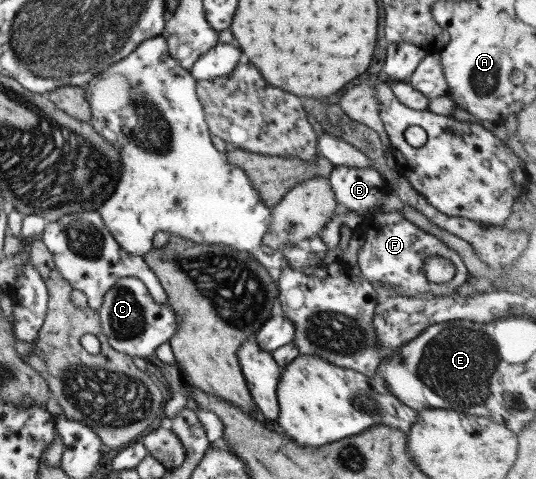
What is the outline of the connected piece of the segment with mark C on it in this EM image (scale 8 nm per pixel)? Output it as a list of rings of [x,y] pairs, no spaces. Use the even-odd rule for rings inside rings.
[[[135,276],[120,277],[103,294],[98,310],[101,333],[107,338],[108,344],[129,357],[146,358],[153,355],[157,348],[167,343],[181,319],[168,306],[168,300],[155,303],[148,294],[148,288]]]

